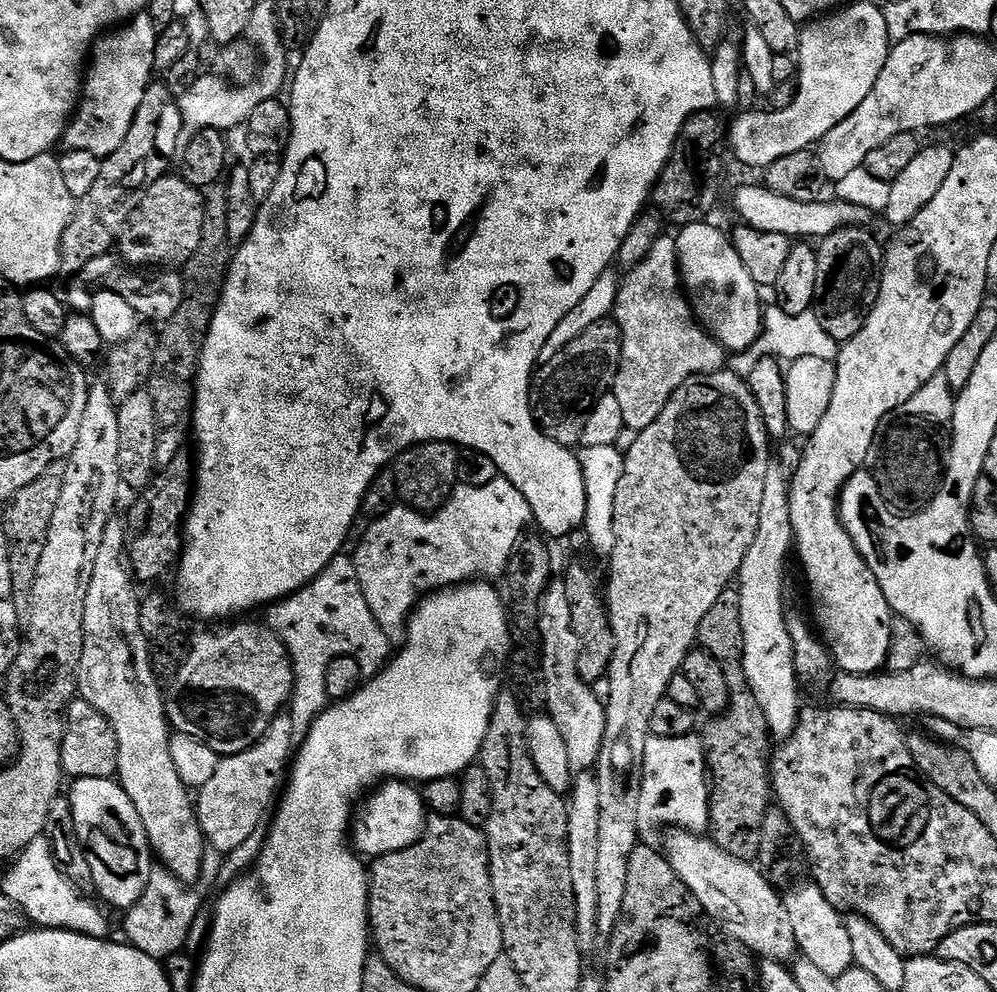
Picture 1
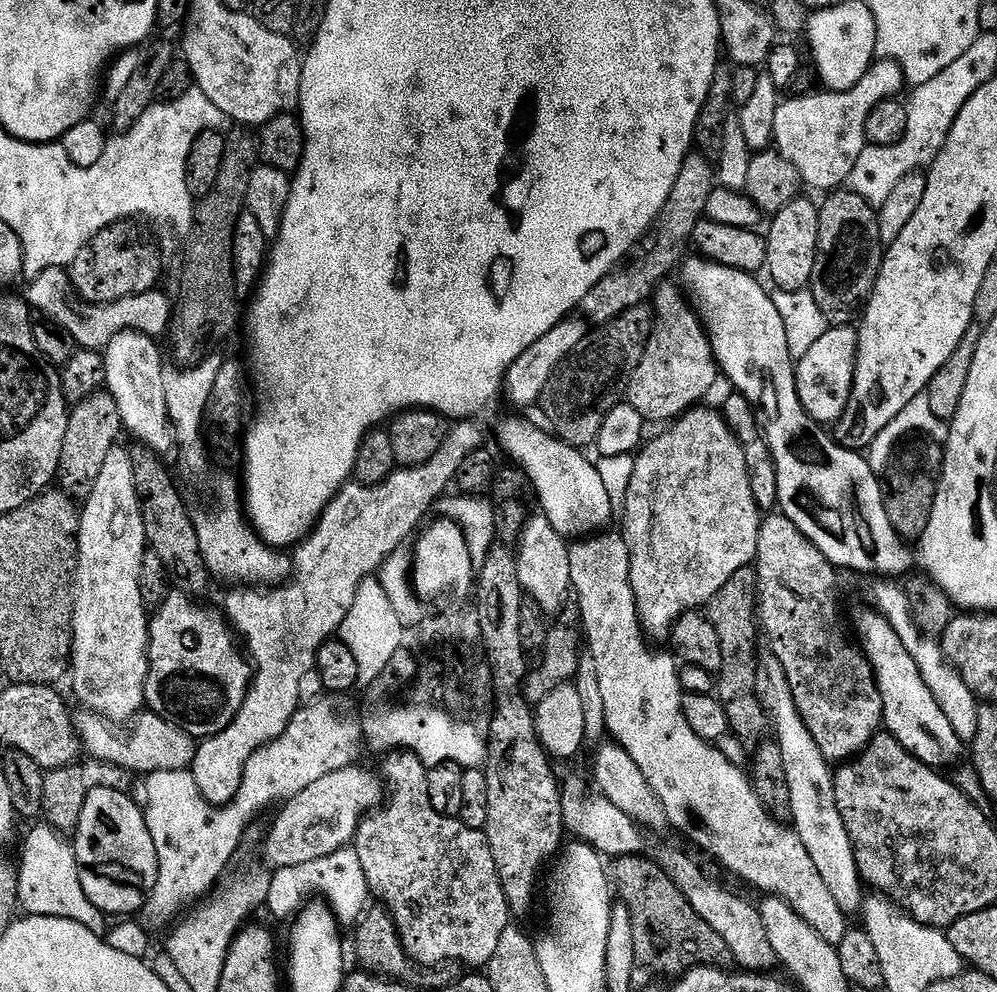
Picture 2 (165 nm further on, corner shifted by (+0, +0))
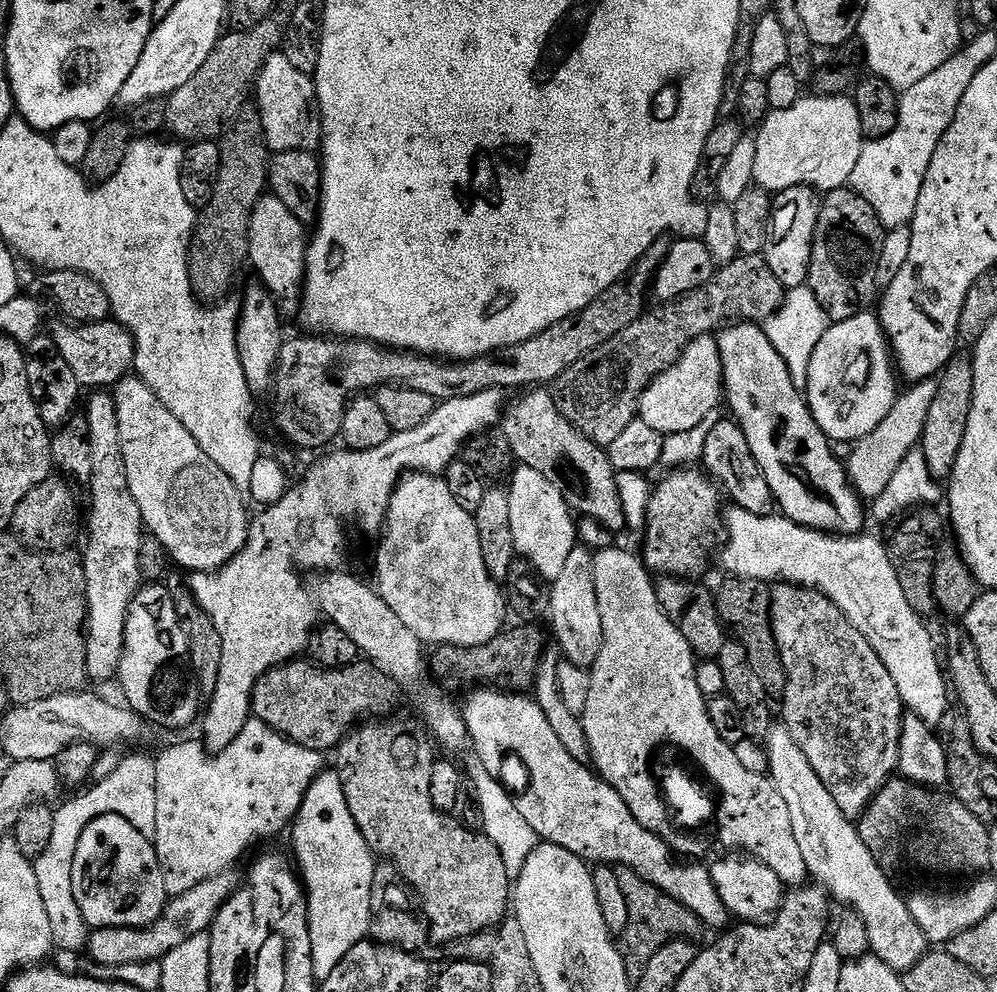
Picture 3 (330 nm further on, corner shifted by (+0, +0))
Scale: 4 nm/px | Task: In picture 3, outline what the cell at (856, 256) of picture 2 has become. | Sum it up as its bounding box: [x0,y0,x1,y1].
[807,187,886,321]

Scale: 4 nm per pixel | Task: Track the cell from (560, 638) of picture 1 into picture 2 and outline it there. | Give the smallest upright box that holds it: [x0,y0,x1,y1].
[515,515,573,614]

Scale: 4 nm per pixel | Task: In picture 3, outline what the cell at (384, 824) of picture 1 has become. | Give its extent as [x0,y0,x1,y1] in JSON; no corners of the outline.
[86,870,242,969]

